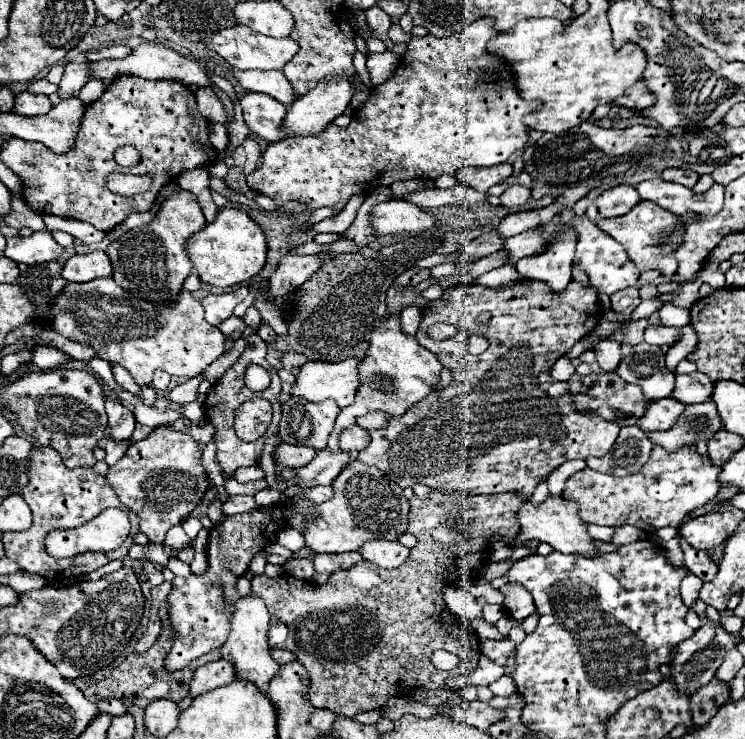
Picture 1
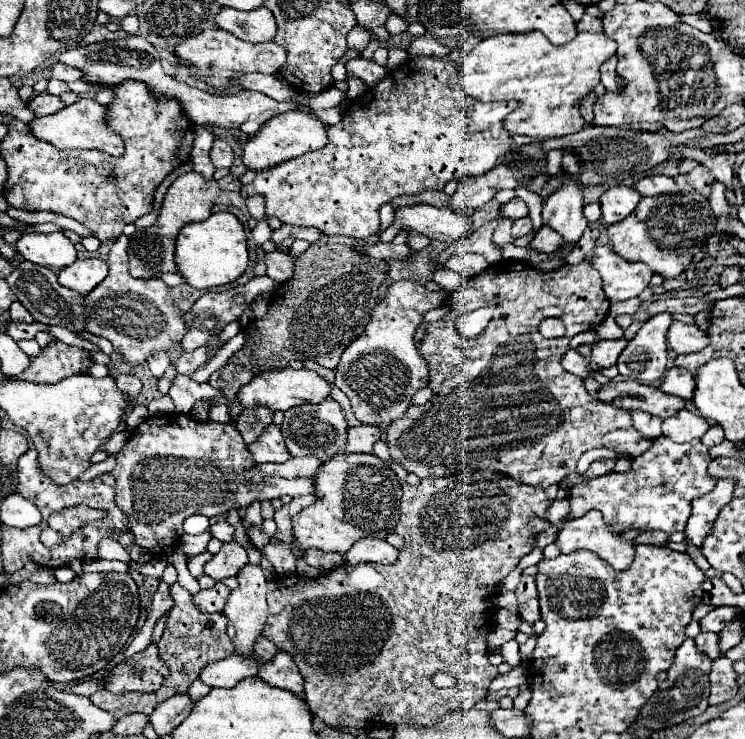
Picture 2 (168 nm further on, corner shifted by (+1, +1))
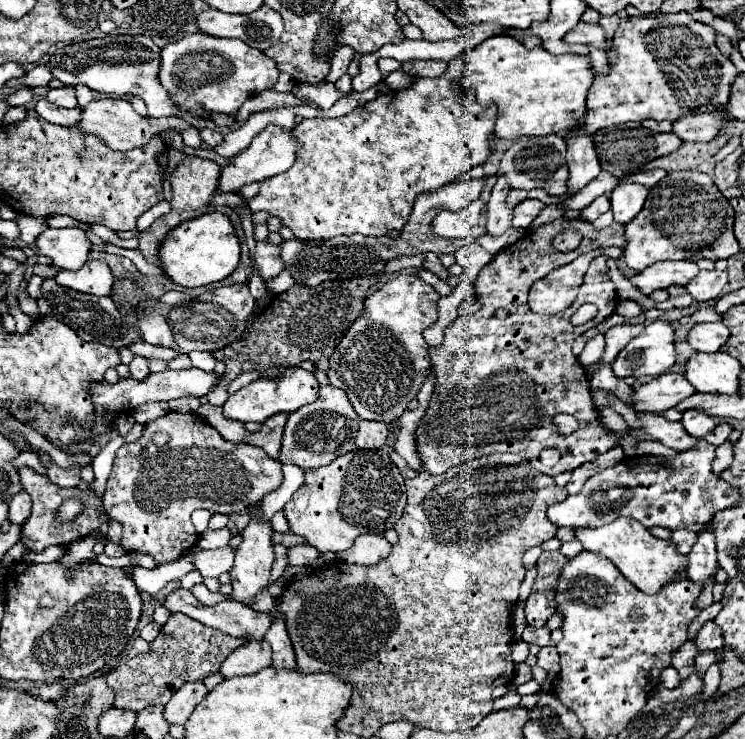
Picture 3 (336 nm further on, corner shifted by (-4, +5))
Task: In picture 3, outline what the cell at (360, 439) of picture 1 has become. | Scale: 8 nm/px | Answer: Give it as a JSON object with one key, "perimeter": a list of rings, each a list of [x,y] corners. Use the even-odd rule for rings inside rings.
{"perimeter":[[[360,421],[358,435],[356,435],[356,447],[360,449],[380,449],[386,443],[388,437],[388,425],[376,423],[376,421]]]}

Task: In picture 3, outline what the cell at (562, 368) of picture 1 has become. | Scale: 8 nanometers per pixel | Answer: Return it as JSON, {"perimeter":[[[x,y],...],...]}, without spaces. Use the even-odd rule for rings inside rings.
{"perimeter":[[[618,325],[618,327],[612,327],[608,333],[606,333],[606,349],[602,353],[602,359],[598,363],[592,363],[592,365],[586,365],[586,373],[588,375],[594,375],[598,371],[598,367],[602,365],[612,365],[616,355],[632,341],[632,337],[636,337],[640,331],[644,329],[644,325]]]}

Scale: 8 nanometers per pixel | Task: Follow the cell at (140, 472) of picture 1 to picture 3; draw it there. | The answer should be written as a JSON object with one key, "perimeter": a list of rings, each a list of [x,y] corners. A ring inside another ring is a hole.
{"perimeter":[[[170,411],[156,421],[146,423],[144,433],[134,443],[124,443],[114,459],[112,473],[106,483],[106,493],[102,497],[104,509],[110,519],[118,521],[124,529],[122,547],[128,553],[148,553],[156,563],[172,561],[182,553],[190,551],[199,534],[196,533],[190,515],[196,509],[208,509],[210,513],[248,513],[248,507],[260,503],[266,493],[278,489],[282,483],[280,461],[268,457],[260,447],[250,443],[226,441],[212,425],[200,419],[196,413],[176,413]],[[166,433],[168,443],[164,447],[154,445],[154,435]]]}

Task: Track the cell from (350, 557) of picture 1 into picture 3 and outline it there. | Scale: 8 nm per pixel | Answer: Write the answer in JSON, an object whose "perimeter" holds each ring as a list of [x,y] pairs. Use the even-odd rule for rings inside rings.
{"perimeter":[[[302,543],[302,545],[296,545],[288,551],[288,559],[290,559],[290,565],[312,565],[316,559],[320,557],[320,551],[308,543]]]}

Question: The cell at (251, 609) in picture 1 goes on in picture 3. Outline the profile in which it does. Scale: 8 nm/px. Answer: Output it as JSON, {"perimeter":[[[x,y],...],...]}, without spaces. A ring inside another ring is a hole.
{"perimeter":[[[250,519],[248,527],[242,531],[242,537],[244,541],[240,543],[238,547],[238,553],[236,553],[236,563],[232,567],[232,599],[242,603],[242,605],[252,605],[256,595],[268,587],[270,583],[270,569],[272,569],[272,563],[274,563],[274,547],[270,543],[270,537],[272,537],[272,525],[270,523],[262,523],[262,521],[256,521],[256,519]]]}

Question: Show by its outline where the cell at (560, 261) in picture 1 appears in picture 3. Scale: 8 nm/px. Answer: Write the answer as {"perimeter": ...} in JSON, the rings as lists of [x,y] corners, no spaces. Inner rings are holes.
{"perimeter":[[[568,133],[566,137],[568,143],[568,153],[566,153],[566,163],[570,169],[568,177],[568,195],[576,195],[580,189],[584,189],[594,177],[598,177],[600,163],[596,159],[596,151],[592,147],[592,137],[586,133]]]}

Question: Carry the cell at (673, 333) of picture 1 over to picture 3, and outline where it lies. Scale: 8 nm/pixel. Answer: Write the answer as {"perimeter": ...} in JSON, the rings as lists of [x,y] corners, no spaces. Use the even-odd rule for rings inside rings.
{"perimeter":[[[716,321],[716,323],[696,323],[690,331],[688,331],[688,343],[694,351],[706,351],[706,353],[714,353],[718,351],[728,339],[728,329]]]}

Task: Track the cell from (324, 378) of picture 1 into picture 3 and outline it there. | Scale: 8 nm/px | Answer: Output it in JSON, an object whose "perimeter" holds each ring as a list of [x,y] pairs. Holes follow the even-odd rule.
{"perimeter":[[[284,367],[282,377],[260,377],[250,385],[238,389],[234,395],[228,397],[222,409],[228,419],[236,419],[242,423],[246,421],[264,423],[274,413],[294,413],[302,405],[312,403],[318,397],[318,389],[320,389],[320,383],[312,371],[306,371],[302,367]]]}

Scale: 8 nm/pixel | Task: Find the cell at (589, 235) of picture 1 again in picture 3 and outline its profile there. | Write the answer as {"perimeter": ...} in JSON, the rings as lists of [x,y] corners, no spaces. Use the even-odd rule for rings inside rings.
{"perimeter":[[[658,261],[634,277],[628,277],[628,281],[644,295],[650,295],[656,289],[666,289],[670,285],[686,285],[698,271],[694,261]]]}

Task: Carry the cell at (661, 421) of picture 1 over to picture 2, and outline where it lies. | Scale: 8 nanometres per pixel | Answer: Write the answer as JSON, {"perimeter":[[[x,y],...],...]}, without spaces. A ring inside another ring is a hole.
{"perimeter":[[[687,409],[663,421],[663,435],[677,443],[699,439],[707,433],[707,429],[709,429],[709,421]]]}

